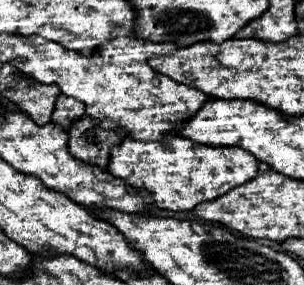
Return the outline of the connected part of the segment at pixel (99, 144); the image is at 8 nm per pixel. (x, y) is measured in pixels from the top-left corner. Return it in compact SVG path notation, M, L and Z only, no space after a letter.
M83 116L69 128L69 150L79 160L87 164L95 164L99 168L107 168L111 142L119 144L125 138L125 132L105 130L95 124L93 118Z

